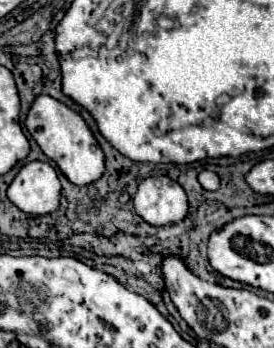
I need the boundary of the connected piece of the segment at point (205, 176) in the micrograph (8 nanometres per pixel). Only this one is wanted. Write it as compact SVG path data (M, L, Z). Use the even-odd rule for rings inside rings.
M201 171L199 173L199 183L201 183L201 187L205 189L205 191L217 191L217 173L213 173L213 171Z

